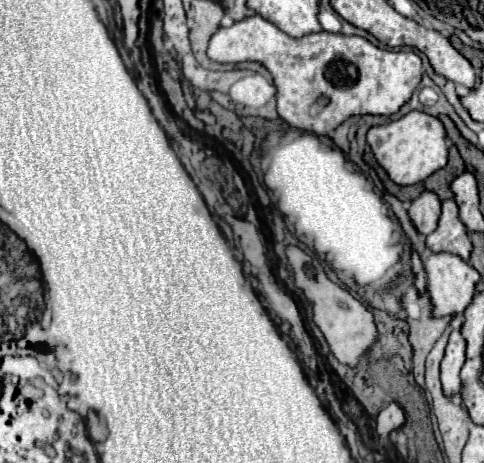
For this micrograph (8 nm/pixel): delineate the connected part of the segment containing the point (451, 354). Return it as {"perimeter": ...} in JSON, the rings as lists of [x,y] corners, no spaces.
{"perimeter":[[[454,328],[446,346],[446,354],[440,366],[440,378],[442,378],[442,388],[444,392],[448,392],[448,396],[456,396],[460,394],[460,368],[464,364],[464,356],[466,356],[466,340],[460,334],[460,328]]]}

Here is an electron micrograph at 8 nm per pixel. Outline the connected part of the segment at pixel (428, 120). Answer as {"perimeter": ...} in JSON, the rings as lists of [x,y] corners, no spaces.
{"perimeter":[[[412,110],[400,120],[374,126],[368,132],[368,144],[378,160],[378,164],[388,172],[392,182],[398,186],[410,186],[424,182],[430,174],[444,168],[448,162],[446,130],[436,116],[430,116],[420,110]]]}

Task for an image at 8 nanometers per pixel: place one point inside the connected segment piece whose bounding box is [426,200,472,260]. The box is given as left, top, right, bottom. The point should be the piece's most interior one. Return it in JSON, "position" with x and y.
{"position":[451,235]}

